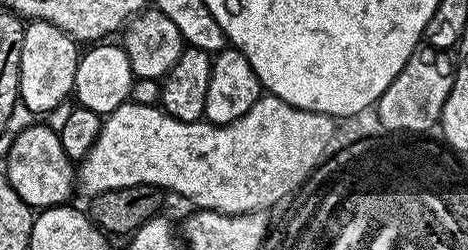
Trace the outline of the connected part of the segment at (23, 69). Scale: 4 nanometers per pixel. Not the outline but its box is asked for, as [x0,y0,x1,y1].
[18,19,80,117]

